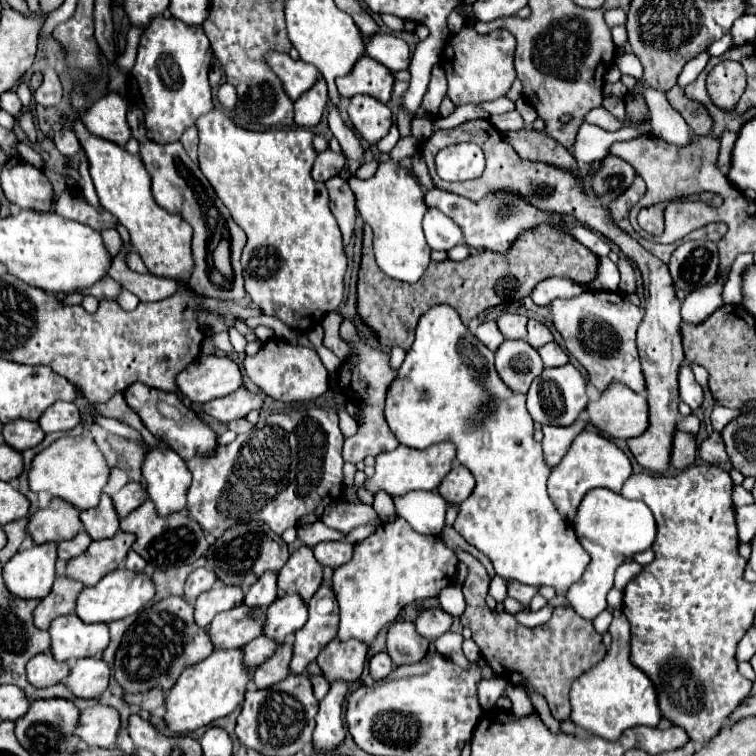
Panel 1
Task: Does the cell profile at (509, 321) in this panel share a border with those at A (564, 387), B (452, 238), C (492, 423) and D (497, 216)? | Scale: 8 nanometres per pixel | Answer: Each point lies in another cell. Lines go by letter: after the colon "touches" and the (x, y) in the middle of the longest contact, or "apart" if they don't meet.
A: apart
B: apart
C: apart
D: apart

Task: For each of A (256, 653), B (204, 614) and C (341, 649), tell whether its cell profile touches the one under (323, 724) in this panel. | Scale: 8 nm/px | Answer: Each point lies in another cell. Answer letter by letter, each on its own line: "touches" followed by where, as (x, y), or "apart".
A: apart
B: apart
C: touches (340, 680)

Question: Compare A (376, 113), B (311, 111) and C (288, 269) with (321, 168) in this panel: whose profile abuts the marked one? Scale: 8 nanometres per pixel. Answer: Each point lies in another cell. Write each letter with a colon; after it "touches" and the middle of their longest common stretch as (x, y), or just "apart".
A: apart
B: apart
C: touches (311, 171)

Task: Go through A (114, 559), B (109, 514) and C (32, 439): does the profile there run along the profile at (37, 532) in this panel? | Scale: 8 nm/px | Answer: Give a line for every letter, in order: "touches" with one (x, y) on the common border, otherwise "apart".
A: apart
B: touches (79, 520)
C: apart

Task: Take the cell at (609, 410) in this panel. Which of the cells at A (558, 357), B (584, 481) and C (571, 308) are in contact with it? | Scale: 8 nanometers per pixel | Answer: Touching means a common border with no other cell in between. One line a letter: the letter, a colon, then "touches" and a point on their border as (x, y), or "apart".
A: apart
B: touches (605, 435)
C: touches (625, 384)

